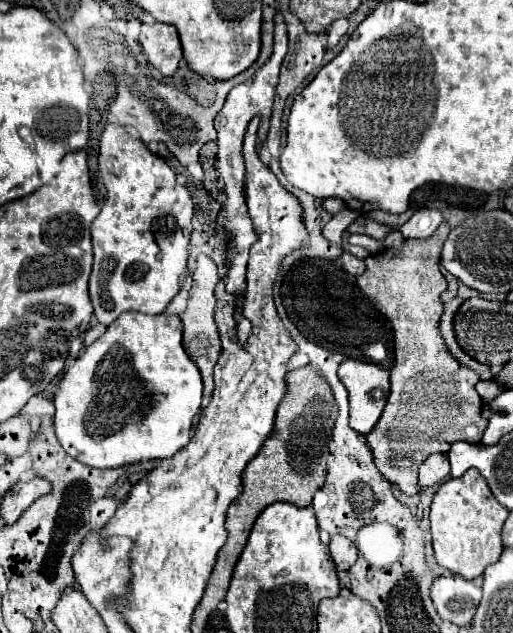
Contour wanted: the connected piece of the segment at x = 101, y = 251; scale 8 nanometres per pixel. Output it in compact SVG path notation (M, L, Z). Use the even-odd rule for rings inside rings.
M113 124L103 130L99 142L99 174L107 188L107 202L91 224L95 262L89 278L89 294L95 316L103 326L109 326L127 310L161 314L179 294L179 278L187 274L187 248L193 230L191 218L195 214L191 194L177 182L175 172L171 172L163 158L153 154L139 138L133 138L127 130Z

